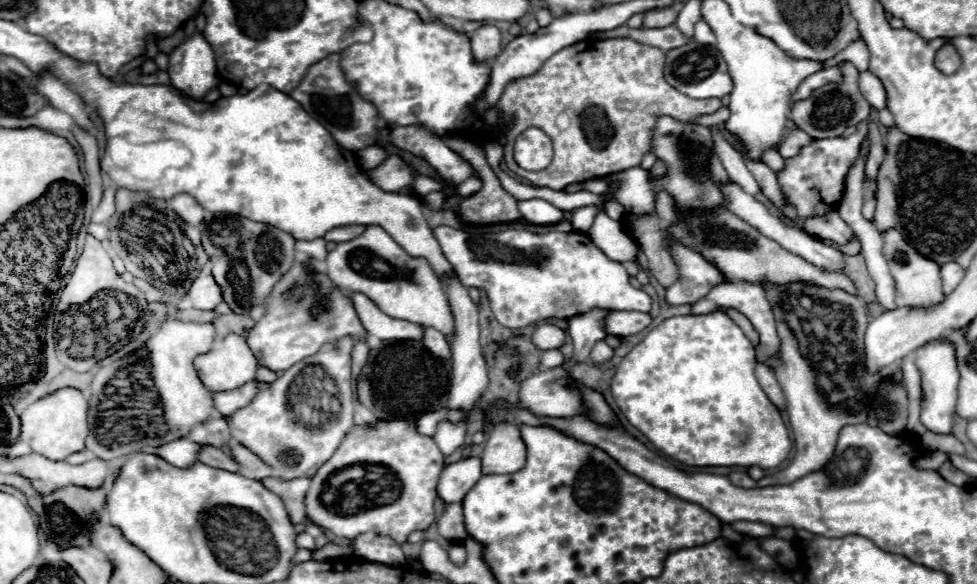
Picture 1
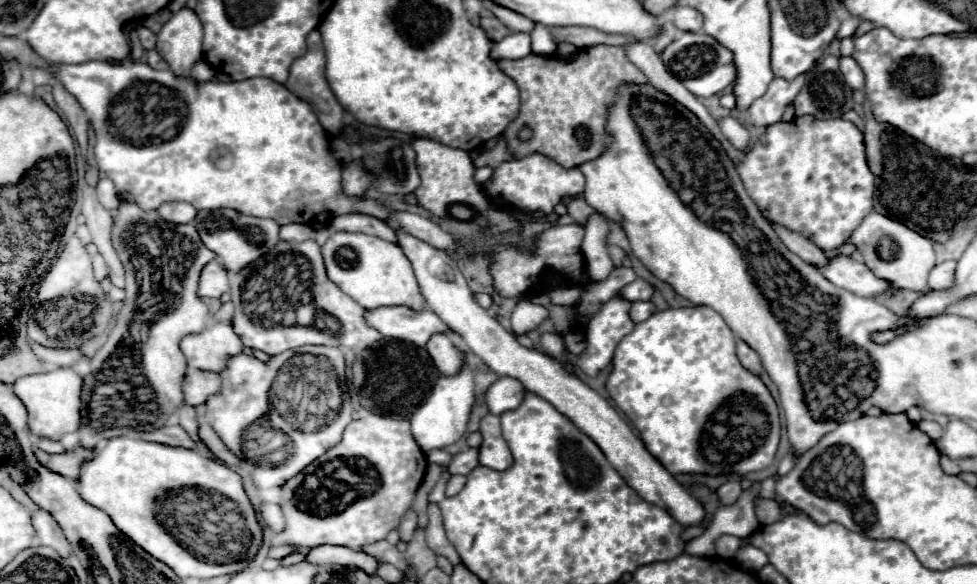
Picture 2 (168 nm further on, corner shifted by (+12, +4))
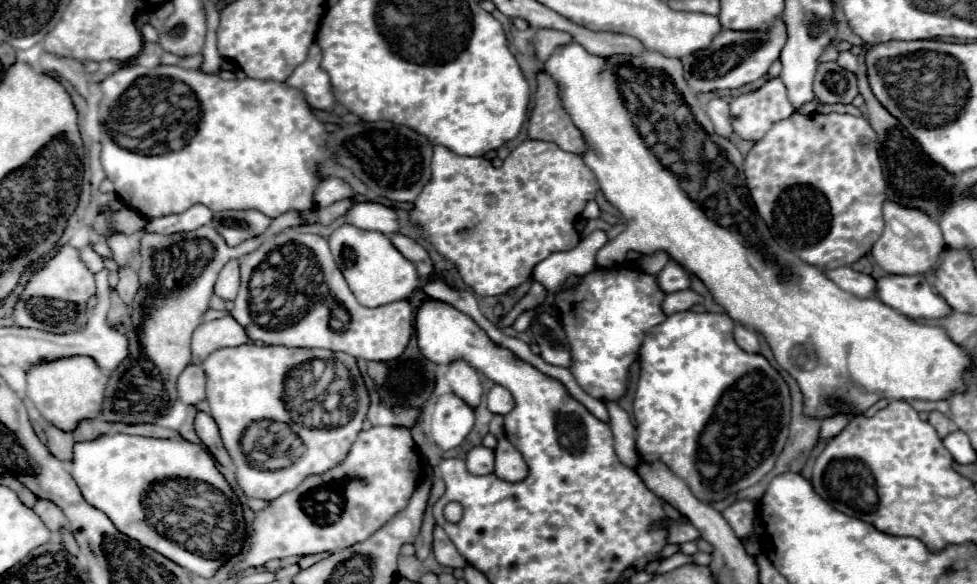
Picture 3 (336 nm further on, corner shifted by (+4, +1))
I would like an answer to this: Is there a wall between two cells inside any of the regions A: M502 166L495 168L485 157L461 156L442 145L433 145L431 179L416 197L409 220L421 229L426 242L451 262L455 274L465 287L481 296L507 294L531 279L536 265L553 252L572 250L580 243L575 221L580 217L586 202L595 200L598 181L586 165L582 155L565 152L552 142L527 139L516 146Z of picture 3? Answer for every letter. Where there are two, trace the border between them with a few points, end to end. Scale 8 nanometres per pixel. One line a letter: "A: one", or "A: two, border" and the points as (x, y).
A: one

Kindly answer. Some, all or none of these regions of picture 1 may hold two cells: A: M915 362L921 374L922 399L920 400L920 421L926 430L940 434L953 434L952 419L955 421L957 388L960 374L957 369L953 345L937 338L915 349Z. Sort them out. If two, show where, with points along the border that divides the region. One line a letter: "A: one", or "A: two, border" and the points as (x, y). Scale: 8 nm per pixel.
A: one

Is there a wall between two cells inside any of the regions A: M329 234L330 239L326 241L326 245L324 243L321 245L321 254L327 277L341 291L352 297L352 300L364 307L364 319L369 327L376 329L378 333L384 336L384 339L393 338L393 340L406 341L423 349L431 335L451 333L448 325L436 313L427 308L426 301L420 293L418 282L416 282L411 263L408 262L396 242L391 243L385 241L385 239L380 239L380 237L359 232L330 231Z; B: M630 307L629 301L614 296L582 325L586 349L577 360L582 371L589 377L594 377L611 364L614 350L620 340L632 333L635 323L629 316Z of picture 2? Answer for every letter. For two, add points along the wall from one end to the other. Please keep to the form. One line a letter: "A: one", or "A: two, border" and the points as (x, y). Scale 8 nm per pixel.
A: two, border (426, 308), (416, 311), (405, 305), (395, 305), (377, 306), (365, 310)
B: one

